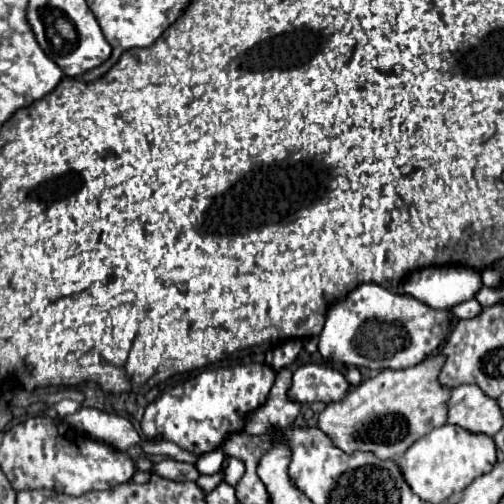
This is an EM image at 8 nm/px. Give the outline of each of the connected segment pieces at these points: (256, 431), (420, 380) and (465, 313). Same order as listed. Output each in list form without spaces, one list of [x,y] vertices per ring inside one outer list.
[[[281,369],[277,371],[277,379],[269,393],[269,401],[247,417],[247,425],[243,431],[247,431],[249,435],[263,435],[269,425],[277,425],[283,429],[287,425],[293,425],[301,411],[301,405],[287,397],[287,389],[291,389],[291,371]]]
[[[433,355],[433,357],[425,359],[423,363],[407,367],[407,369],[381,371],[377,377],[363,381],[359,387],[353,387],[343,401],[329,403],[319,413],[319,419],[317,419],[319,429],[323,429],[323,433],[327,433],[327,437],[331,437],[331,443],[337,449],[343,449],[343,453],[369,451],[369,453],[375,453],[375,457],[379,457],[383,461],[395,459],[397,455],[405,453],[405,449],[411,447],[419,437],[427,435],[435,427],[445,425],[445,421],[447,421],[445,401],[449,399],[449,389],[443,389],[437,381],[437,375],[439,375],[439,369],[443,363],[445,363],[443,355]]]
[[[473,298],[469,301],[454,306],[451,308],[451,312],[454,319],[468,319],[479,315],[482,309],[483,308],[479,302]]]

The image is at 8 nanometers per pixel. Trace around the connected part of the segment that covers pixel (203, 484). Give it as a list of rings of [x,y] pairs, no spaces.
[[[217,473],[217,475],[201,475],[201,477],[197,479],[197,485],[199,485],[203,491],[211,491],[211,489],[215,489],[221,481],[223,481],[223,473]]]

